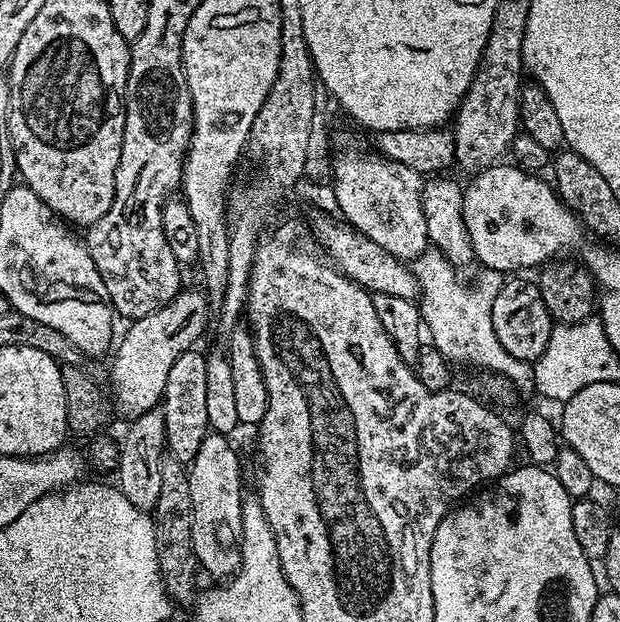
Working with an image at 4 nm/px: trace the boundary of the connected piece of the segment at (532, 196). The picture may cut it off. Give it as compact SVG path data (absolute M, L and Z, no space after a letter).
M504 164L481 169L464 189L462 215L477 262L484 269L508 275L513 271L535 270L557 255L571 254L568 252L578 248L586 238L580 218L565 207L564 200L547 180L544 182L516 165Z

